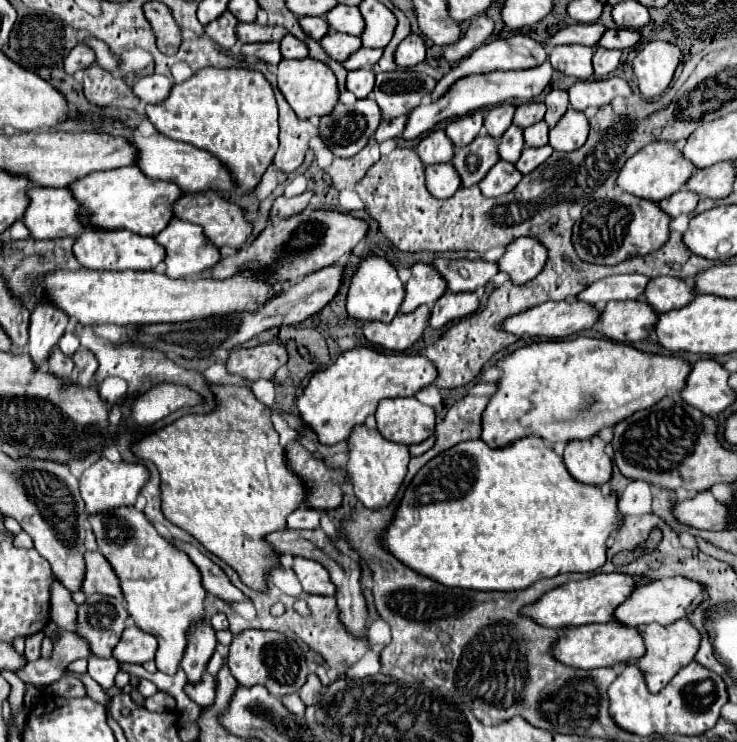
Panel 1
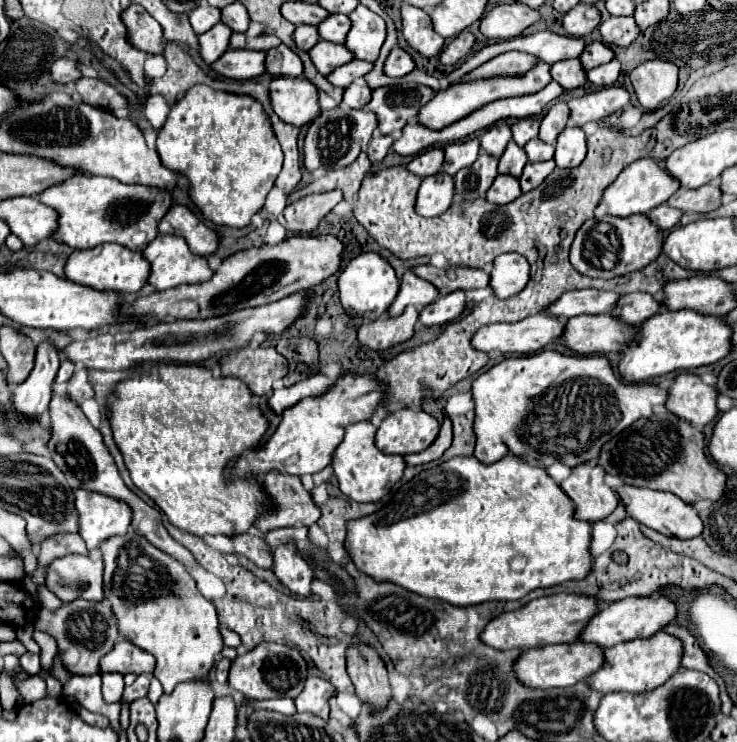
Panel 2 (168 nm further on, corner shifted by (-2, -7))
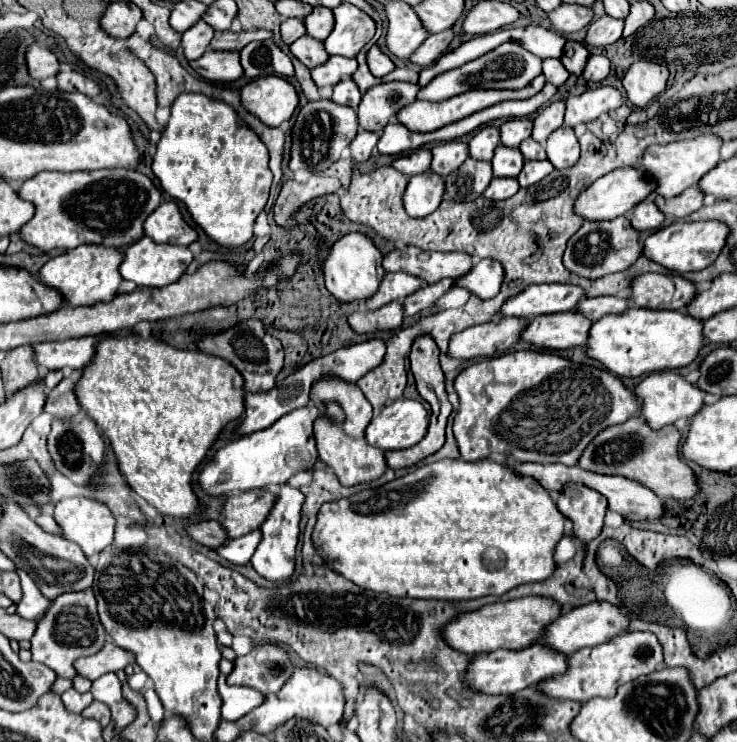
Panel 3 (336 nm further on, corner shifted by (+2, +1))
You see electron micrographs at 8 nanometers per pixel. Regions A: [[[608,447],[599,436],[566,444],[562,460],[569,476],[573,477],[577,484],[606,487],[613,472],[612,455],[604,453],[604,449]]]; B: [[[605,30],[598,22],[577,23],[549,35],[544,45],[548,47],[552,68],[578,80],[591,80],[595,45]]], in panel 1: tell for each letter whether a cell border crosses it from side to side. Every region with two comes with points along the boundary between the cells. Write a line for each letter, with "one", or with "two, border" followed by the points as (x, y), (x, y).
A: one
B: two, border (594, 48), (583, 44), (559, 44), (548, 49)

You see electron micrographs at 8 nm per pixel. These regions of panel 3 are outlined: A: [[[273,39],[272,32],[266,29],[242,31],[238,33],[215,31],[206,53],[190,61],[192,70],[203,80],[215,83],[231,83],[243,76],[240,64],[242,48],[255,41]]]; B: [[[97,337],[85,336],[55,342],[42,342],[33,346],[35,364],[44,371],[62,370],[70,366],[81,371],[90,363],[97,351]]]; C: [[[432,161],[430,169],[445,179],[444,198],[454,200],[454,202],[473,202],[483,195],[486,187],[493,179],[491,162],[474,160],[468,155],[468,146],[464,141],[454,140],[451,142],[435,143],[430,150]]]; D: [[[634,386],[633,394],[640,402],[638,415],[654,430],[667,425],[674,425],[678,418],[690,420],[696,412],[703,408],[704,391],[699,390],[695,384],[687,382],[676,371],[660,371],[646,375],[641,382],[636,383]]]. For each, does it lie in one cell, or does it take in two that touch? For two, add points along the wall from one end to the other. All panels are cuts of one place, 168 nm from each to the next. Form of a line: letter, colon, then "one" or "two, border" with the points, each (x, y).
A: two, border (207, 50), (234, 50), (238, 52)
B: one
C: two, border (468, 156), (459, 167), (451, 171), (444, 178)
D: one

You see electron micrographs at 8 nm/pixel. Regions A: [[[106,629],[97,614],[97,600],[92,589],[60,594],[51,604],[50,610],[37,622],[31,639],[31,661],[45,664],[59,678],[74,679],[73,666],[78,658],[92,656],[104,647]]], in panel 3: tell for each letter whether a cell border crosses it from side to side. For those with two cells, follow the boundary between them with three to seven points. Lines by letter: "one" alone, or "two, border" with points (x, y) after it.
A: one

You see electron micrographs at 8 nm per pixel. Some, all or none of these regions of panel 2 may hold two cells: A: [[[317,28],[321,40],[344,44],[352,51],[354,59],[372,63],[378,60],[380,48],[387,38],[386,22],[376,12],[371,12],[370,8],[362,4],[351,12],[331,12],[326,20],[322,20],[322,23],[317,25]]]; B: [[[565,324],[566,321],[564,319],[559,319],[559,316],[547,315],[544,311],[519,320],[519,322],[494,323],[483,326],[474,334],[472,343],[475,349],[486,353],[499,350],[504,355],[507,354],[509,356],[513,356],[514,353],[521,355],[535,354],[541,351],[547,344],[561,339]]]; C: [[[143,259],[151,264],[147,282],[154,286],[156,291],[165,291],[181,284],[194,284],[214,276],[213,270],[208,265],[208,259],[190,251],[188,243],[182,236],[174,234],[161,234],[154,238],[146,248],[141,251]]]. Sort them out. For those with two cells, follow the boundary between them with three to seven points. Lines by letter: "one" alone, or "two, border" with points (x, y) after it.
A: two, border (348, 12), (350, 27), (346, 32), (343, 43)
B: one
C: one

